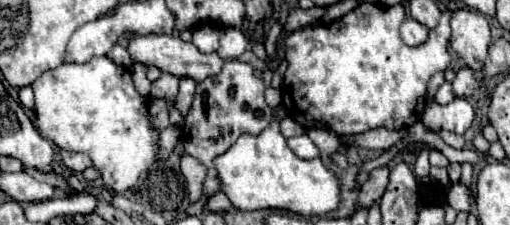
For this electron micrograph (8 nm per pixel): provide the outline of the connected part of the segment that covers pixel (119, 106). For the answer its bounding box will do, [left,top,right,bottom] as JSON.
[31,57,159,193]

